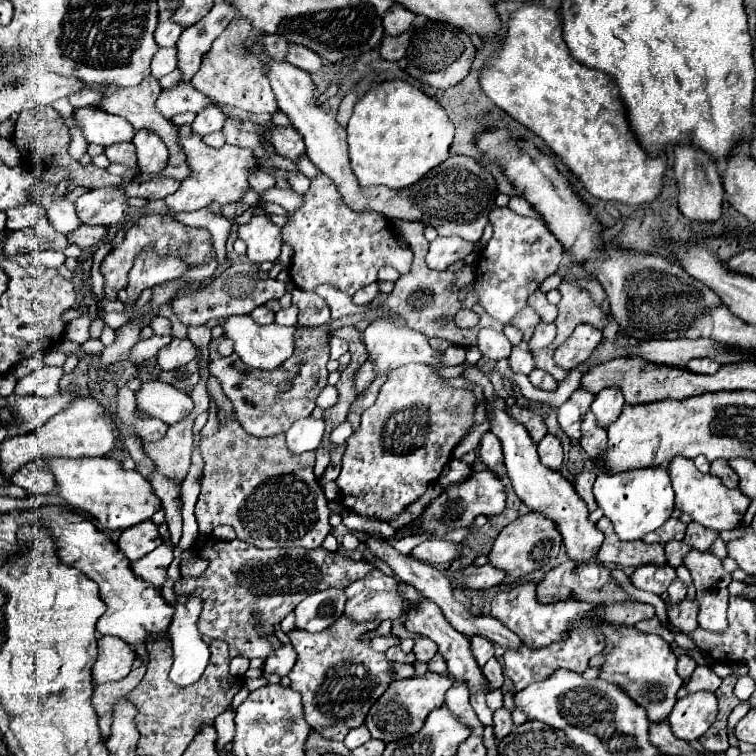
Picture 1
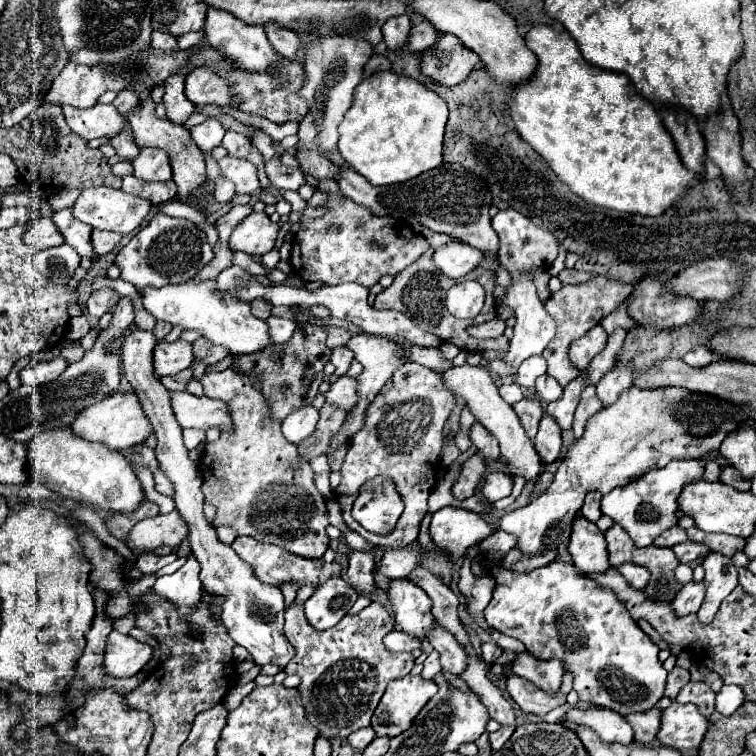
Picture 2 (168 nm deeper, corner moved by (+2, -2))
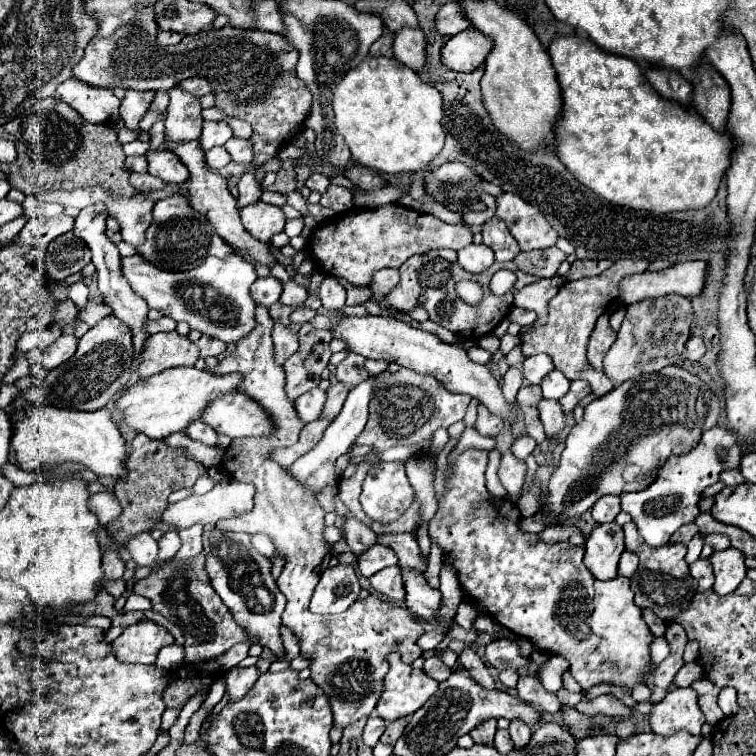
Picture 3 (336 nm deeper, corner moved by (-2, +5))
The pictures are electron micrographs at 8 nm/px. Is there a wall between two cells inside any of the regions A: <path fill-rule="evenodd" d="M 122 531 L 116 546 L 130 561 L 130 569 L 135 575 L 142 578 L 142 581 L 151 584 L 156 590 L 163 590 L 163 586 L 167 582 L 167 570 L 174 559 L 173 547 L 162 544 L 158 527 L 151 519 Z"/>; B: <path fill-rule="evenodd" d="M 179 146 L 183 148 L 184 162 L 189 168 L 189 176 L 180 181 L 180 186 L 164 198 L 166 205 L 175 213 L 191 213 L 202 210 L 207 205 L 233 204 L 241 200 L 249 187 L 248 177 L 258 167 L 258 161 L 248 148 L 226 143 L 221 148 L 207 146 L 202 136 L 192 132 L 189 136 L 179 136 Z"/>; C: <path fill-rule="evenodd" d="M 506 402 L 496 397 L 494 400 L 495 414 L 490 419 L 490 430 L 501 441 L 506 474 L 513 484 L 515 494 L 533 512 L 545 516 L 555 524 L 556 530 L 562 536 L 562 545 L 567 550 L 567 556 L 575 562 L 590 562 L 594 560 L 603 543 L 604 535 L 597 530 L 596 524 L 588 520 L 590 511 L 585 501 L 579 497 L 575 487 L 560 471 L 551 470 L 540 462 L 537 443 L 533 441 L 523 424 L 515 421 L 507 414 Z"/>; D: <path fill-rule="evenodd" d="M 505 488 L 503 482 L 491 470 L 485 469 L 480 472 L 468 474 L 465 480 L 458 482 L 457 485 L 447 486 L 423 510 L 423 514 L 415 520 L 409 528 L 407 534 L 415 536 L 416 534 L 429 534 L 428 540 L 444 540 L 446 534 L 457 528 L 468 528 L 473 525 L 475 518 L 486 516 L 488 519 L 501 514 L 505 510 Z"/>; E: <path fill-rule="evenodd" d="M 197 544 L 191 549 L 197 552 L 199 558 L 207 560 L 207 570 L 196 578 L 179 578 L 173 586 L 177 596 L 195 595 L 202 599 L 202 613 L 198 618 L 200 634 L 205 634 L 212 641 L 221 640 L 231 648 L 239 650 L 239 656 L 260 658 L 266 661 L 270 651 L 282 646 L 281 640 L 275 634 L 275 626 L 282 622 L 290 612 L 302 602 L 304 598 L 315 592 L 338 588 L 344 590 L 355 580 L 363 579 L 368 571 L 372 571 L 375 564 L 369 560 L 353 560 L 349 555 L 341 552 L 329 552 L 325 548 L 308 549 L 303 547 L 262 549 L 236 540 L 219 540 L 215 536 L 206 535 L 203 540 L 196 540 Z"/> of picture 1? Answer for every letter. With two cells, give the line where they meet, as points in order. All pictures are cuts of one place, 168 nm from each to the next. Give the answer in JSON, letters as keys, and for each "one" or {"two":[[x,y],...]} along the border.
{"A":{"two":[[161,542],[150,552],[130,562]]},"B":"one","C":"one","D":"one","E":"one"}

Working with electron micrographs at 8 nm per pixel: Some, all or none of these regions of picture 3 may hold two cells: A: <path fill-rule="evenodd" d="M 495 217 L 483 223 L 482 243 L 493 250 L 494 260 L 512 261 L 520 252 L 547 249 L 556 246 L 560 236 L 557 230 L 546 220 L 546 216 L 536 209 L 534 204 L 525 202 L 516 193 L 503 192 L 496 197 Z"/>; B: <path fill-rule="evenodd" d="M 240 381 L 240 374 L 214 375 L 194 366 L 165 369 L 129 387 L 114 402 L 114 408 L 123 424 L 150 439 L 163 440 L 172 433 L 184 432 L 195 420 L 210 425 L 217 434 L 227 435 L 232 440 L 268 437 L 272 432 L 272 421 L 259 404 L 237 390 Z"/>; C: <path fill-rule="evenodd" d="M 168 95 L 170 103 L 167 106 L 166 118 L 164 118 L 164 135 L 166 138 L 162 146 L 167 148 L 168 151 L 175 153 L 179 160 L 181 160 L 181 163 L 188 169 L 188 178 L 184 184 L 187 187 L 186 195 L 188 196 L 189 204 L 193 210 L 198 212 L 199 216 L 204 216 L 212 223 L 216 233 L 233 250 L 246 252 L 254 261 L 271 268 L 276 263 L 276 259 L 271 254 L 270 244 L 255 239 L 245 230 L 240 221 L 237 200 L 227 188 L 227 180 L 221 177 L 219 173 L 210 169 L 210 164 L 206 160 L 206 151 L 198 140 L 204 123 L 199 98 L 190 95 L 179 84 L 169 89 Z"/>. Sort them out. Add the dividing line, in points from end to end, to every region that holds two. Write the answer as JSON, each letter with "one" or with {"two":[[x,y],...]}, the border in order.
{"A":{"two":[[495,217],[504,223],[520,251]]},"B":{"two":[[236,390],[228,390],[215,396],[200,412],[200,419]]},"C":{"two":[[165,139],[174,141],[197,140]]}}

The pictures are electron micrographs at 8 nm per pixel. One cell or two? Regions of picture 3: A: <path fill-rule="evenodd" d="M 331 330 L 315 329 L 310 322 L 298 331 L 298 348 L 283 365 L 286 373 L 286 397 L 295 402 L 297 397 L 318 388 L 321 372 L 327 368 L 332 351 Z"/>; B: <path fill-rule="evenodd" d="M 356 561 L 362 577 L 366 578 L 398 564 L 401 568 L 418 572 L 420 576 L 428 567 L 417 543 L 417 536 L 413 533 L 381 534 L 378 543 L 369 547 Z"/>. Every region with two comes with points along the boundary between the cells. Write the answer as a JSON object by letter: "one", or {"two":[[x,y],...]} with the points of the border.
{"A":"one","B":{"two":[[378,543],[381,542],[387,545],[396,555],[398,563]]}}

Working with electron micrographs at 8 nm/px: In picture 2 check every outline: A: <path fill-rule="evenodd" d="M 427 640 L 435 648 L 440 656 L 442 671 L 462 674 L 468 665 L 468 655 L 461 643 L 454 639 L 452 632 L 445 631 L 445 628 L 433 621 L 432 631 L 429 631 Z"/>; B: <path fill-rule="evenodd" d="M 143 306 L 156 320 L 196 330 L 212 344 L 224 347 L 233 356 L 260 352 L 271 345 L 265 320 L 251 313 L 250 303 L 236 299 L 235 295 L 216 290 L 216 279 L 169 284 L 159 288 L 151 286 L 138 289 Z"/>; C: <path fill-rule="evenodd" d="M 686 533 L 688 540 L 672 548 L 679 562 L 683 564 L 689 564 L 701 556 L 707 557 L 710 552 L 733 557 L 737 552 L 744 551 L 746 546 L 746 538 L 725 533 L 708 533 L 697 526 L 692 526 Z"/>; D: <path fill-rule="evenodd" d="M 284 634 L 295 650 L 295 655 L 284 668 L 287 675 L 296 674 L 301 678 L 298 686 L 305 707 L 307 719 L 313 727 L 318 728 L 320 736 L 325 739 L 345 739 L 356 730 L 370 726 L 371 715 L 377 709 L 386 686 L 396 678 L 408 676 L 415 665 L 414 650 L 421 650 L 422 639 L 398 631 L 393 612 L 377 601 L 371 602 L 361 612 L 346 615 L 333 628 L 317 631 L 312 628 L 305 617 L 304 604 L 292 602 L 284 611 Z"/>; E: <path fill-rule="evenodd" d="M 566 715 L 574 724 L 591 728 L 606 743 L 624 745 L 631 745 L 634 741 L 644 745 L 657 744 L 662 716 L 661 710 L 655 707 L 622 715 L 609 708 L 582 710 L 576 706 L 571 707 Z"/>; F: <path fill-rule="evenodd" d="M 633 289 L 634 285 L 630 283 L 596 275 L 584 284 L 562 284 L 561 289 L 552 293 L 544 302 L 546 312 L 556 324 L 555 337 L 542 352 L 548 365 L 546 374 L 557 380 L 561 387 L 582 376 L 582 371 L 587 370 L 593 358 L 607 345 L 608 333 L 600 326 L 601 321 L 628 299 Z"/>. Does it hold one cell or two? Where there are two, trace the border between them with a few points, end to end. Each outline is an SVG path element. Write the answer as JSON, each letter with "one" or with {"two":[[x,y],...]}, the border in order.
{"A":"one","B":"one","C":{"two":[[688,540],[704,543],[712,551]]},"D":{"two":[[396,629],[390,631],[382,639],[383,644],[391,651],[409,651],[411,653]]},"E":{"two":[[624,715],[624,719],[631,726],[634,740]]},"F":{"two":[[599,325],[591,327],[570,344],[568,358],[581,371]]}}

